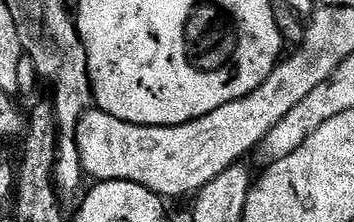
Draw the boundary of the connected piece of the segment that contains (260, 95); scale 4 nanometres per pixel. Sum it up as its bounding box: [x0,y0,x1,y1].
[75,58,319,200]

